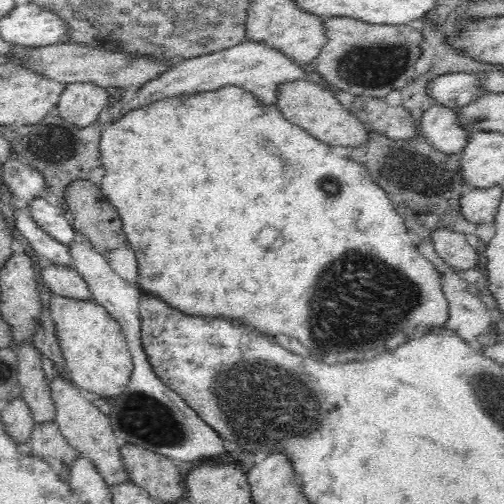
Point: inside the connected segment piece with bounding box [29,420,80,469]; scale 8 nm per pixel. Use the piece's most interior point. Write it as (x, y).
(48, 443)

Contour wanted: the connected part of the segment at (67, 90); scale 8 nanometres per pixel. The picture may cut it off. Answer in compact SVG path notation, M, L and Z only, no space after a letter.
M72 82L64 85L56 107L59 115L68 122L88 126L107 102L106 88L90 82Z

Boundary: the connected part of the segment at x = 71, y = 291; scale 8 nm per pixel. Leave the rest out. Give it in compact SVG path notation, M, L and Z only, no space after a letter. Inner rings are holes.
M48 264L42 268L42 282L53 294L75 297L78 300L92 300L92 293L84 278L74 268L66 264Z

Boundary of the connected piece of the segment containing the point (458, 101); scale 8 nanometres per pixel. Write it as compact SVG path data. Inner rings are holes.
M454 73L438 76L428 82L426 93L437 105L460 109L474 97L484 94L480 76L472 73Z

